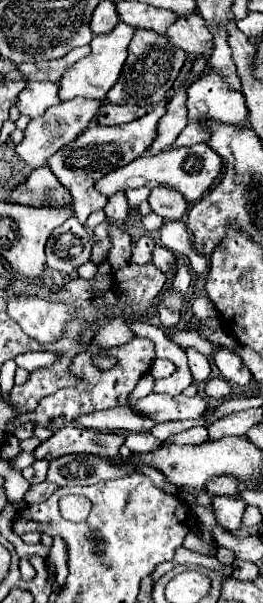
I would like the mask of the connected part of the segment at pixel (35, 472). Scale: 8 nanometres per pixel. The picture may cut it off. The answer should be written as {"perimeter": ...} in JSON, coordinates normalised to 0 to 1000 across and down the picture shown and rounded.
{"perimeter":[[[133,765],[133,768],[125,768],[125,771],[110,771],[103,778],[87,778],[80,784],[87,784],[87,788],[103,788],[103,794],[118,794],[118,798],[148,801],[148,798],[171,798],[179,774],[186,774],[186,768],[179,768],[179,765]]]}

